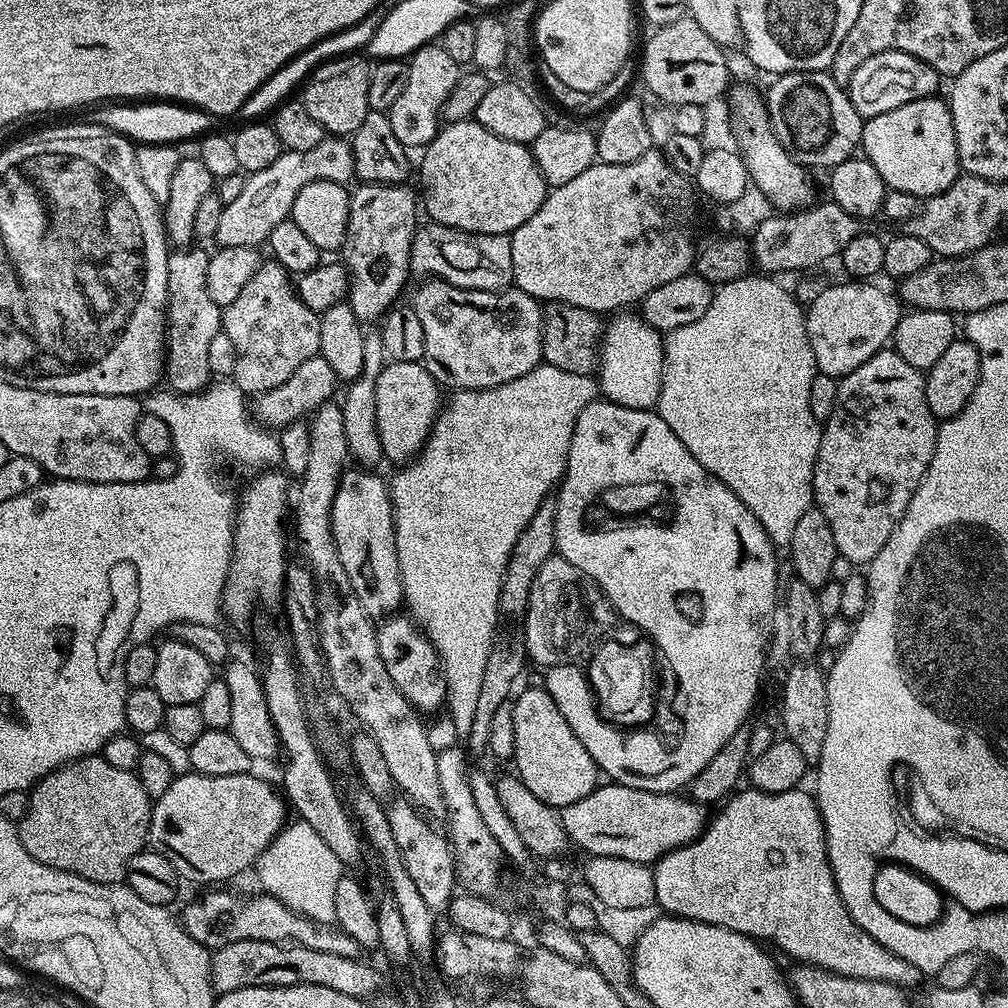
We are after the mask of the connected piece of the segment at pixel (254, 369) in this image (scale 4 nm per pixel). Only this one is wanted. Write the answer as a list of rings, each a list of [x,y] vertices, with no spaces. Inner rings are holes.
[[[275,262],[261,263],[246,286],[242,286],[238,298],[234,298],[234,302],[223,309],[222,331],[230,334],[230,342],[234,345],[234,370],[230,379],[252,398],[260,392],[282,386],[282,382],[286,382],[286,378],[290,378],[290,374],[294,374],[294,370],[298,370],[298,366],[302,366],[306,358],[317,355],[320,351],[318,313],[310,310],[310,306],[300,300],[293,277],[281,264]]]

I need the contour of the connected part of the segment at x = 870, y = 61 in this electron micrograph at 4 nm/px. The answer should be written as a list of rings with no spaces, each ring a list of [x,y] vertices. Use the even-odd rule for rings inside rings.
[[[890,50],[882,54],[874,54],[874,58],[866,58],[846,85],[850,102],[864,120],[874,118],[878,114],[886,114],[890,110],[898,110],[898,106],[906,106],[906,102],[921,100],[939,93],[942,77],[926,62],[914,58],[914,54],[906,54],[898,50]]]

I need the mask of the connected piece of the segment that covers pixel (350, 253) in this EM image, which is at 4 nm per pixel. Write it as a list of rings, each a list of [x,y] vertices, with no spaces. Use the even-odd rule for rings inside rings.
[[[364,182],[359,186],[361,188],[353,187],[348,197],[350,214],[342,249],[342,263],[348,273],[346,300],[352,305],[354,314],[360,321],[379,321],[399,301],[396,299],[403,294],[404,287],[408,284],[411,267],[409,258],[418,231],[418,192],[415,187],[408,188],[407,183]]]

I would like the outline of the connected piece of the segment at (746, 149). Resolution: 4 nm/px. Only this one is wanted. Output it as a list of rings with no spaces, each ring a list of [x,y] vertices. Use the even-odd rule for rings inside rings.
[[[737,83],[735,87],[727,93],[726,101],[732,107],[732,132],[736,135],[735,147],[740,153],[740,157],[746,162],[748,179],[756,188],[773,204],[773,209],[787,214],[797,210],[804,210],[813,203],[812,197],[812,180],[808,177],[809,169],[794,159],[780,144],[772,128],[771,118],[768,117],[768,108],[765,104],[765,97],[759,92],[756,93],[755,87],[747,84]]]

